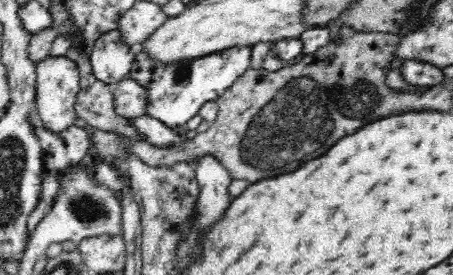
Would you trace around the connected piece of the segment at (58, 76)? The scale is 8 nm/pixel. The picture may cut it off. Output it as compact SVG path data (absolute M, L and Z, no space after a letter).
M67 56L45 58L41 64L36 64L36 110L43 125L51 134L61 136L69 128L75 126L77 111L75 110L76 98L82 84L81 72L77 62Z

